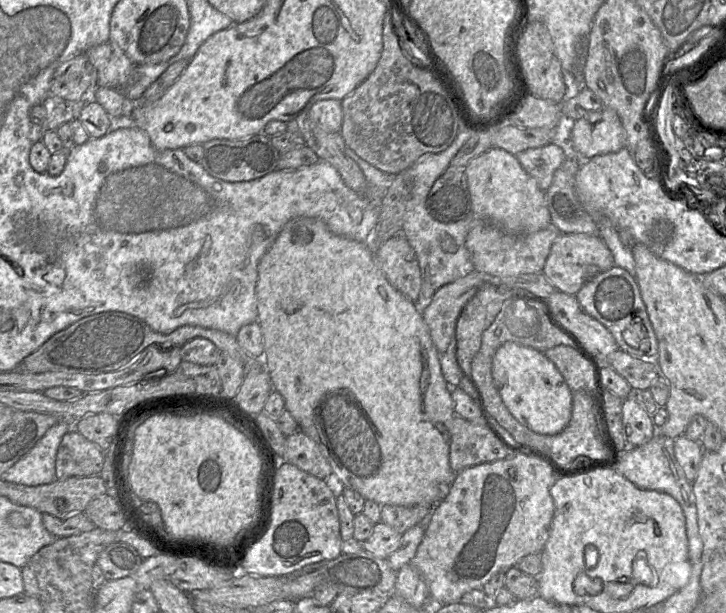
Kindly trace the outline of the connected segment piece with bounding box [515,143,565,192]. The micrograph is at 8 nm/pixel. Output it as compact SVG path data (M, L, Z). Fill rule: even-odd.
M552 143L538 148L529 148L515 155L523 169L536 180L540 190L546 191L554 172L565 160L563 150Z

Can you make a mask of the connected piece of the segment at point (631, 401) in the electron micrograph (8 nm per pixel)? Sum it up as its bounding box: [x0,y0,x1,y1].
[622,391,657,447]

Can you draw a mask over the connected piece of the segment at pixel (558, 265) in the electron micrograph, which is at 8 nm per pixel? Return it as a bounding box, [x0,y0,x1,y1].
[542,233,613,296]

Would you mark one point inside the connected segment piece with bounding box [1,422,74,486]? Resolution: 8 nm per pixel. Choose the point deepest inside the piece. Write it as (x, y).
(37, 467)

